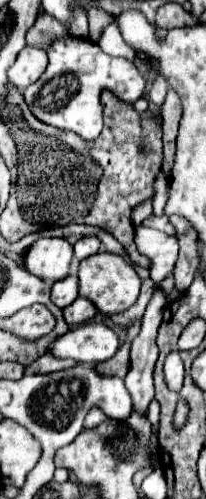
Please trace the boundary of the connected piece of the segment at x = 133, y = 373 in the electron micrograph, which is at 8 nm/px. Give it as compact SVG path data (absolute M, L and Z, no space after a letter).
M154 291L154 297L150 299L146 313L142 317L140 335L132 341L130 371L124 377L126 389L134 401L134 411L140 415L146 415L148 405L154 399L152 371L154 371L154 363L158 359L156 331L158 331L158 323L162 323L164 305L166 305L164 295L160 291Z

